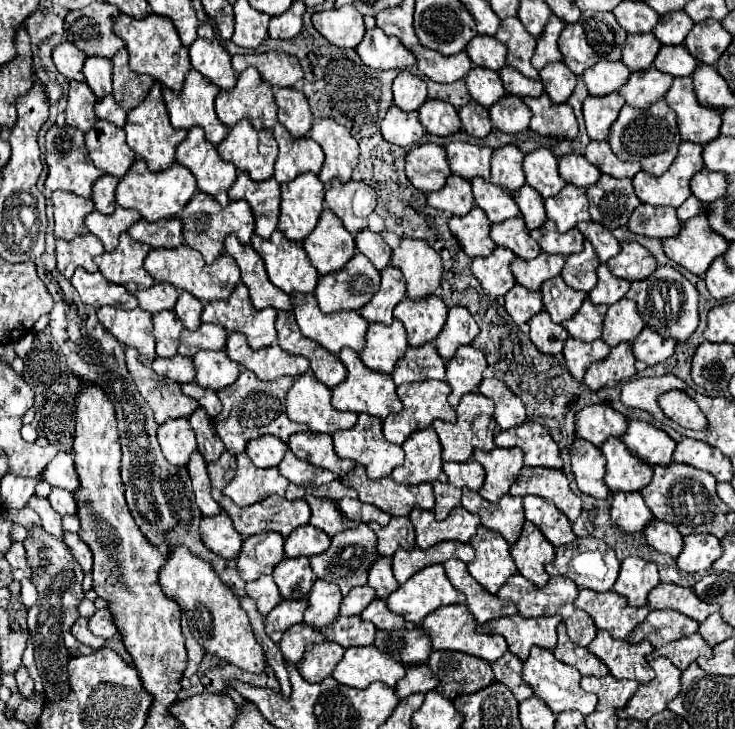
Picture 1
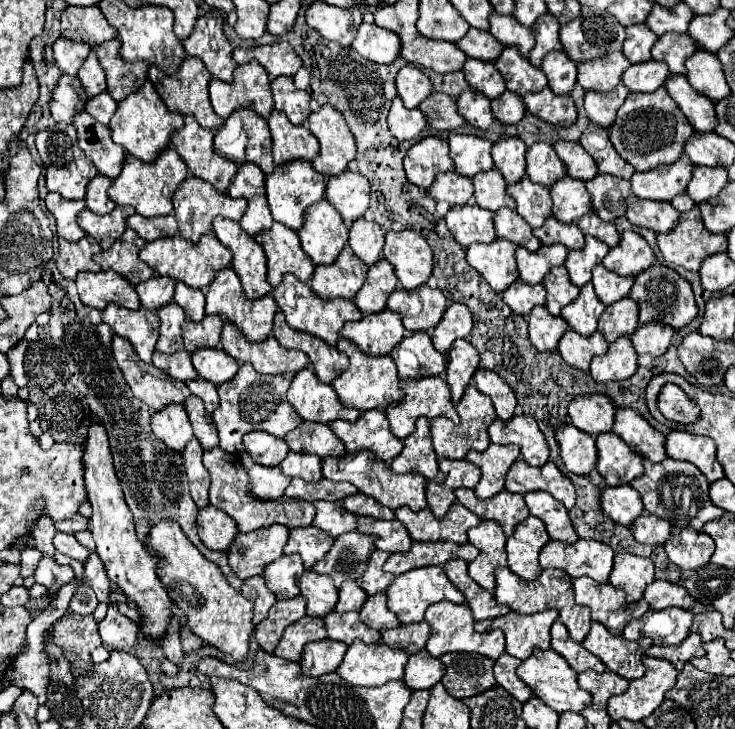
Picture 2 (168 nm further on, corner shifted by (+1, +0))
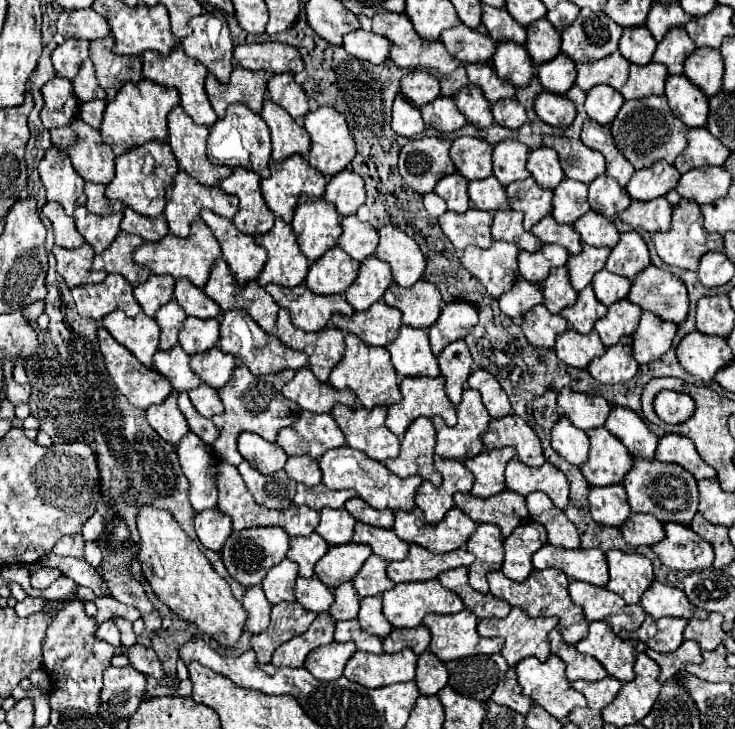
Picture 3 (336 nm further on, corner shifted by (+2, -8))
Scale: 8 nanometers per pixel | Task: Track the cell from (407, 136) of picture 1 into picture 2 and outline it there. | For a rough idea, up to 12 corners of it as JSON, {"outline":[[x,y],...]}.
{"outline":[[393,99],[387,121],[399,141],[415,139],[427,123],[419,109]]}

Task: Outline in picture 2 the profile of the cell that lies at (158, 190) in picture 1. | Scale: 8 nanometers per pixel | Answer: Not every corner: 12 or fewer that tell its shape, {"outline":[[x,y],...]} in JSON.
{"outline":[[167,147],[153,163],[127,155],[109,187],[143,217],[173,213],[187,165]]}

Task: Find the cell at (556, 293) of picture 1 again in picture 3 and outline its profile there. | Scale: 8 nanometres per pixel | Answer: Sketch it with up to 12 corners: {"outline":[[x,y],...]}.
{"outline":[[566,267],[544,279],[544,305],[560,313],[576,303]]}

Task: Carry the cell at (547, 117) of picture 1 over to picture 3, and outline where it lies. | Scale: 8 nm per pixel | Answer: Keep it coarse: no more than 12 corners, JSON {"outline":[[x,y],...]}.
{"outline":[[542,91],[534,101],[540,121],[570,127],[576,107],[562,95]]}

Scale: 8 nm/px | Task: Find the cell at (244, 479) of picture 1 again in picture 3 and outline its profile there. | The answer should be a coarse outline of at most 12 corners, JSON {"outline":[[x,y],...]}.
{"outline":[[246,461],[238,471],[258,505],[286,509],[296,483],[284,471],[262,475]]}

